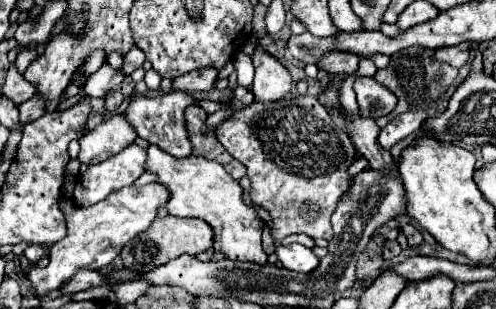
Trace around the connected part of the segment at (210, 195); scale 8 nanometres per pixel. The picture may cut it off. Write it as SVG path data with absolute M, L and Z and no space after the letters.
M149 146L147 152L149 158L145 170L157 174L159 184L171 190L171 198L165 204L171 216L205 220L213 228L213 250L223 252L227 260L267 264L267 254L261 248L261 232L265 228L265 222L253 206L245 204L243 188L231 174L225 172L221 164L209 162L201 156L189 156L179 160L163 152L159 146Z

